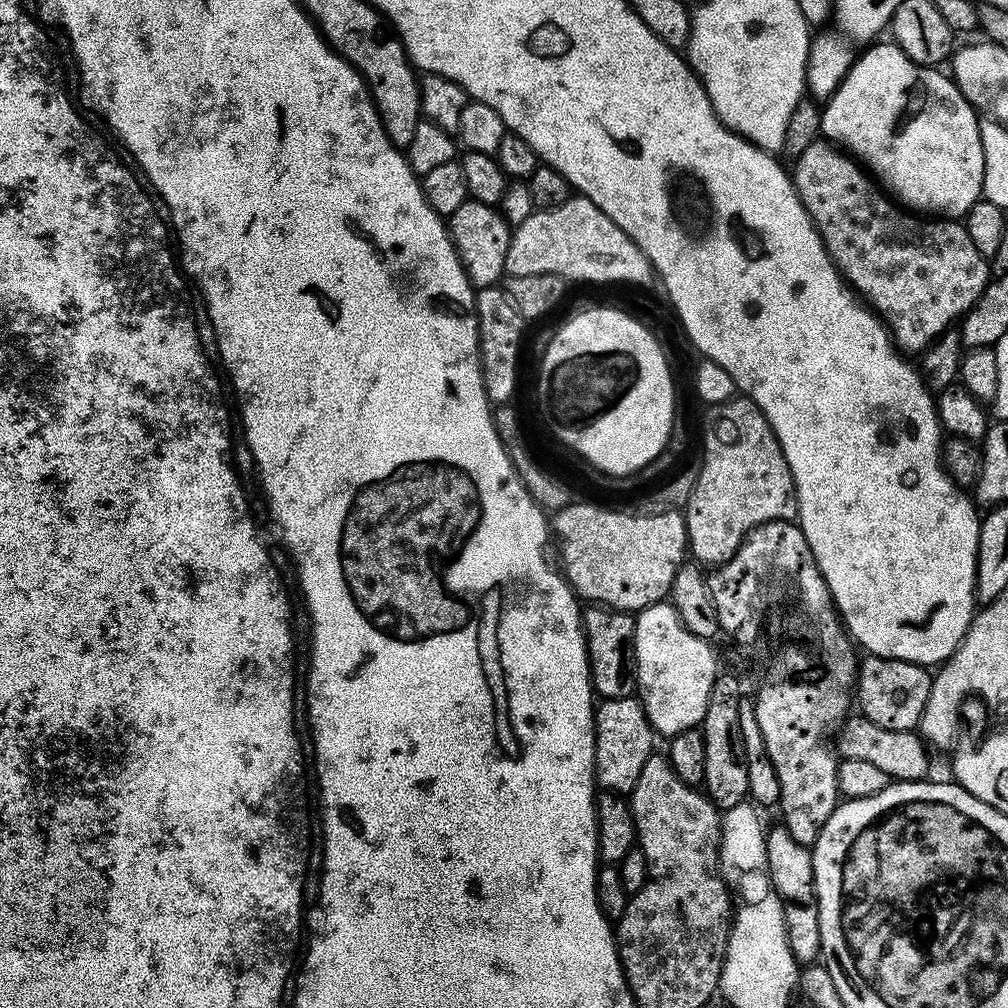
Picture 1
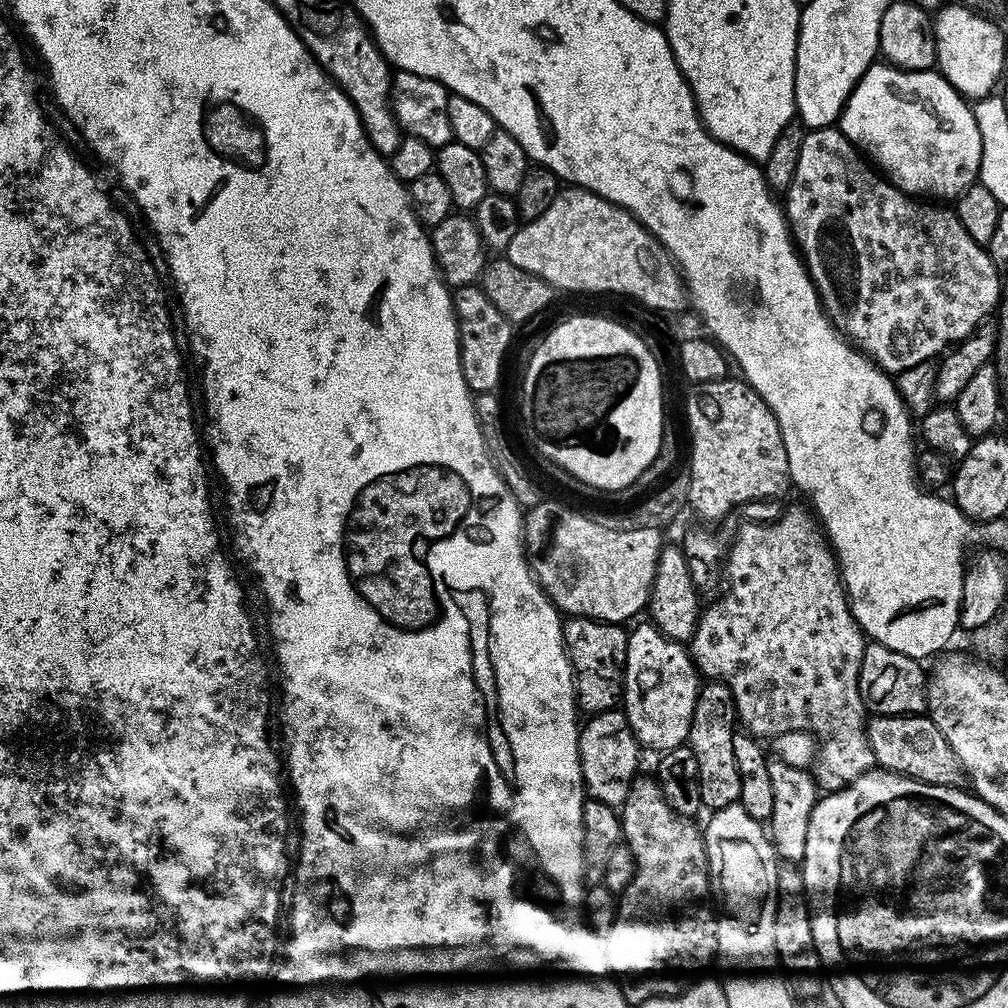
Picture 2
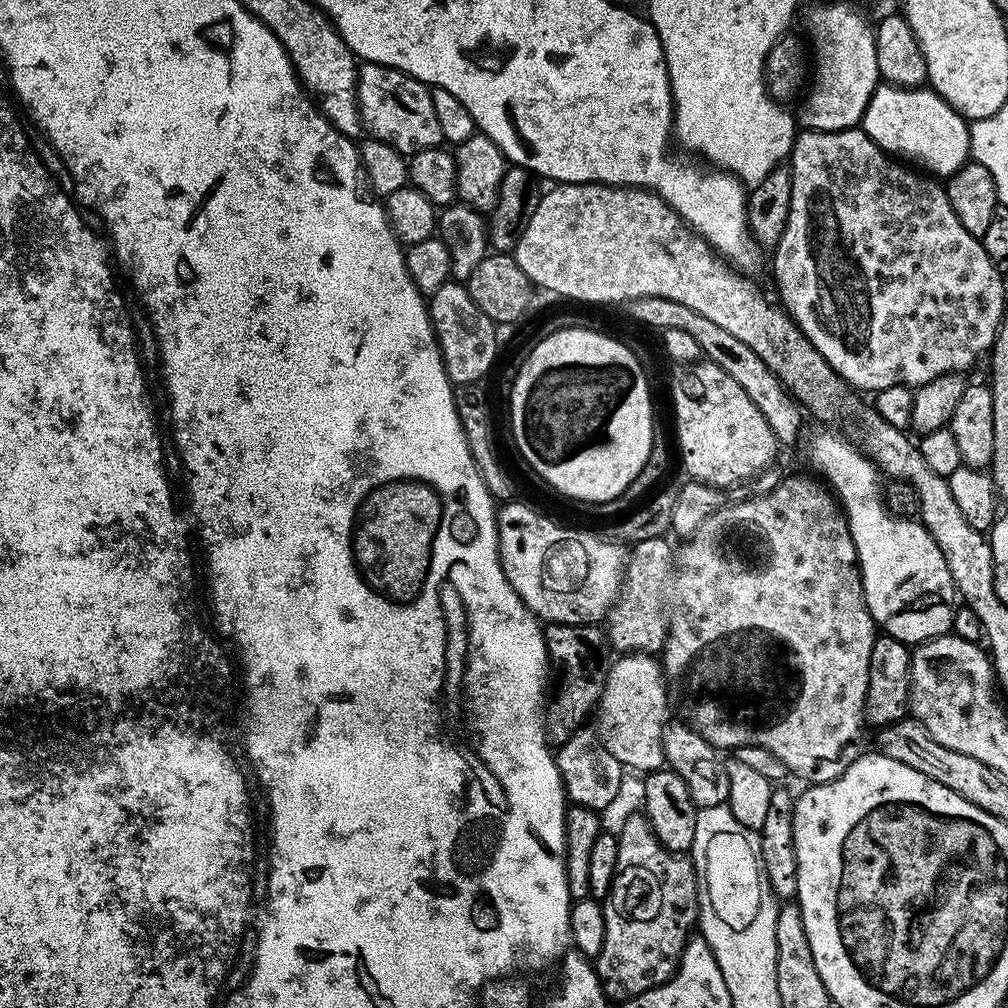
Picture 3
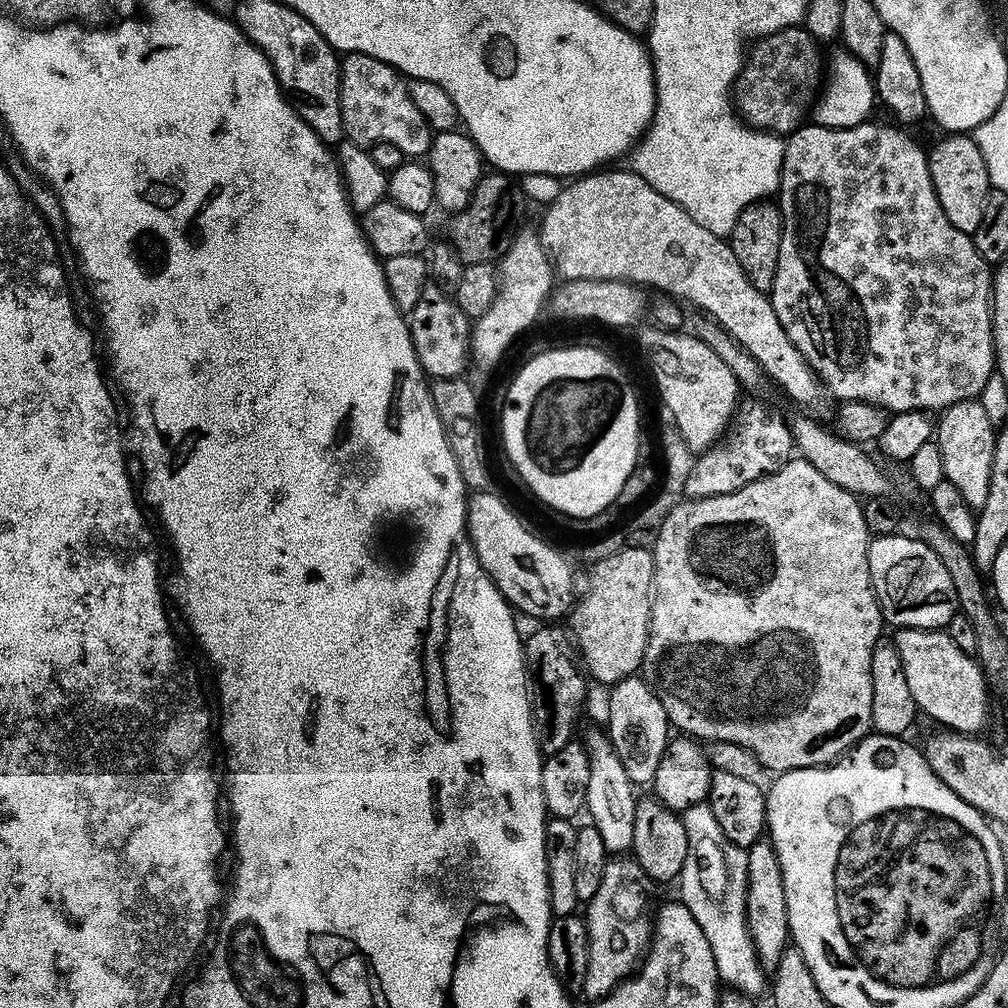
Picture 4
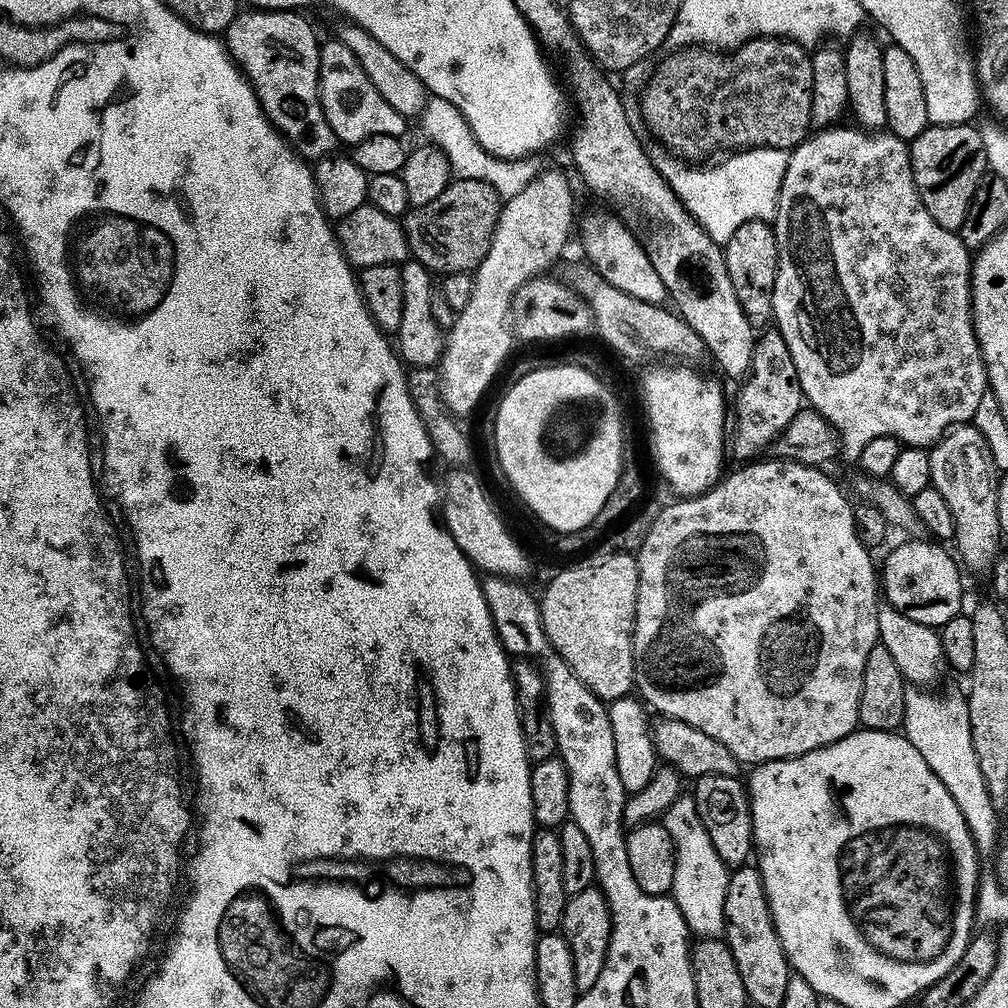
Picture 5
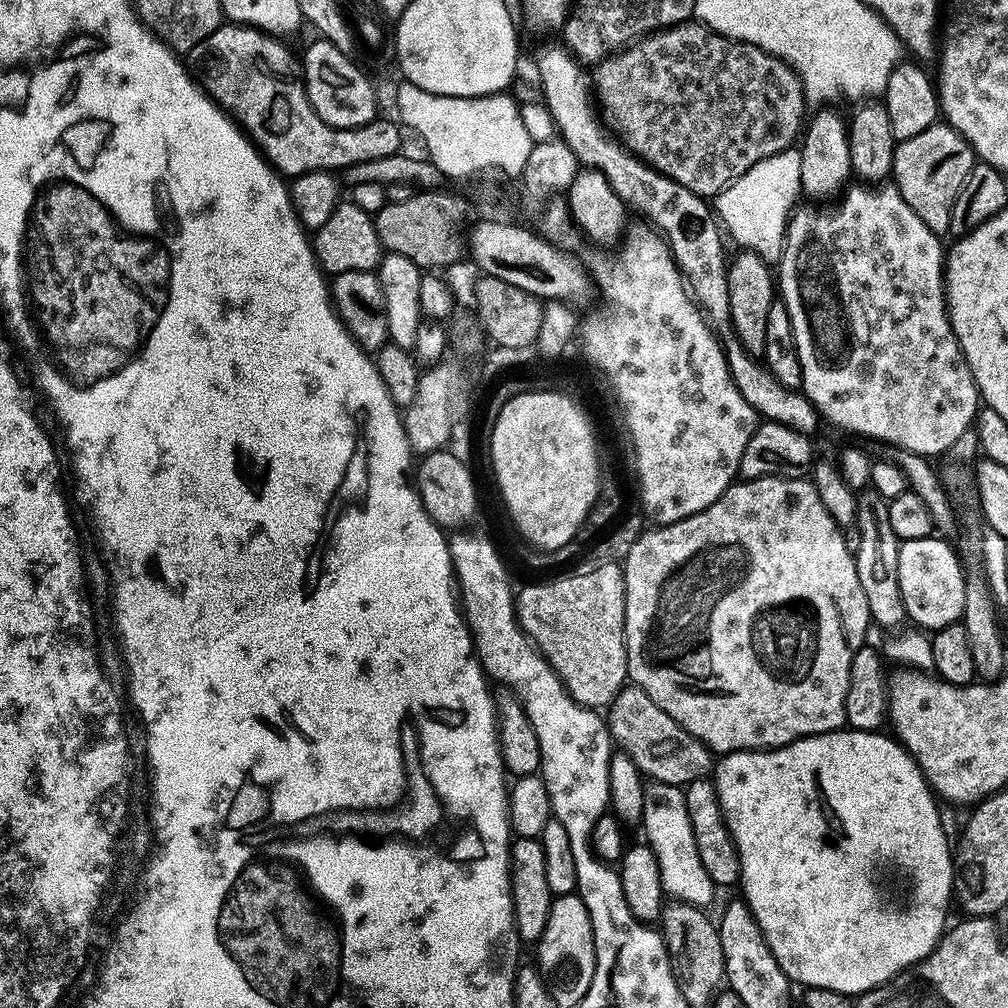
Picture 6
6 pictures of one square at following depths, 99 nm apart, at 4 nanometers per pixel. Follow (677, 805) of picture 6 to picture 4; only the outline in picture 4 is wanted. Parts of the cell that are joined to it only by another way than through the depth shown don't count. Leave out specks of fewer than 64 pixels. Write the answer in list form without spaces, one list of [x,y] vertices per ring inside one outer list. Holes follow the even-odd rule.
[[[708,803],[695,804],[682,813],[684,833],[688,849],[686,862],[678,877],[680,884],[679,899],[694,914],[694,922],[702,926],[702,934],[706,934],[706,942],[710,942],[710,950],[714,950],[716,973],[729,989],[735,990],[749,998],[756,998],[760,991],[766,988],[766,973],[760,967],[752,939],[748,933],[748,919],[744,910],[744,894],[746,891],[746,876],[742,871],[742,856],[733,850],[728,839],[722,834],[722,826],[718,826],[718,818],[710,810]]]

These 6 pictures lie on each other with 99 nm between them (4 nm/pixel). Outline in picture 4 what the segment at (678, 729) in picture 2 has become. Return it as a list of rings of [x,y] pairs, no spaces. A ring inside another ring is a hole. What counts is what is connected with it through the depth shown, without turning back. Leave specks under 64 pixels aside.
[[[639,675],[619,680],[617,684],[611,685],[609,692],[612,693],[608,696],[608,725],[606,725],[608,739],[611,740],[633,785],[651,785],[654,770],[658,770],[658,762],[662,762],[664,747],[670,739],[666,710],[652,691],[651,684]]]

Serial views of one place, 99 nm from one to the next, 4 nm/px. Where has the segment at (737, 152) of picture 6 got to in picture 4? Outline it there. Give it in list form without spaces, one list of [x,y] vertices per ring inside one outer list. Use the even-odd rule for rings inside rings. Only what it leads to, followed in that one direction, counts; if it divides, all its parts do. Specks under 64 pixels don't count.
[[[804,26],[784,28],[757,40],[760,41],[753,46],[736,77],[735,111],[745,125],[773,134],[791,134],[809,119],[814,97],[821,87],[822,72],[816,69],[821,45]]]

